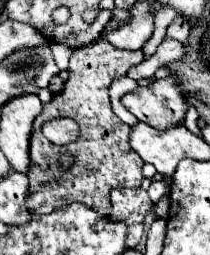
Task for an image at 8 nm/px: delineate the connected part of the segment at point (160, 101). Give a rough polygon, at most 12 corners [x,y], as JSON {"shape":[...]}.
{"shape":[[174,77],[126,93],[122,105],[160,131],[188,111]]}

